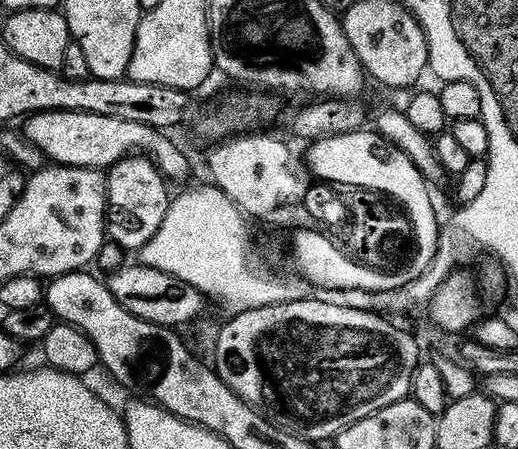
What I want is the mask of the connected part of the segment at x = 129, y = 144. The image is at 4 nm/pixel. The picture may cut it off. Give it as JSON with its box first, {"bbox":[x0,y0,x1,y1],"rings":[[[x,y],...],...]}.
{"bbox":[22,109,190,181],"rings":[[[48,109],[29,114],[23,122],[22,132],[55,164],[82,166],[84,169],[108,169],[124,156],[139,153],[155,162],[157,169],[170,181],[187,177],[190,163],[183,151],[163,130],[136,121],[92,112],[72,112],[65,109]]]}

